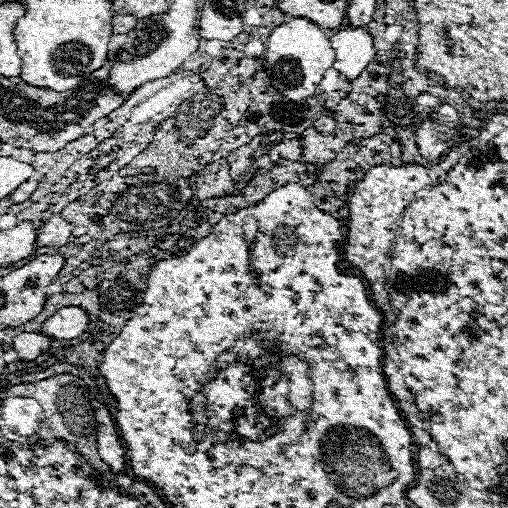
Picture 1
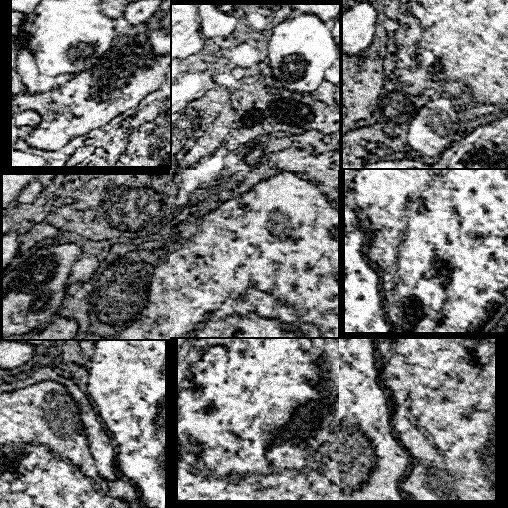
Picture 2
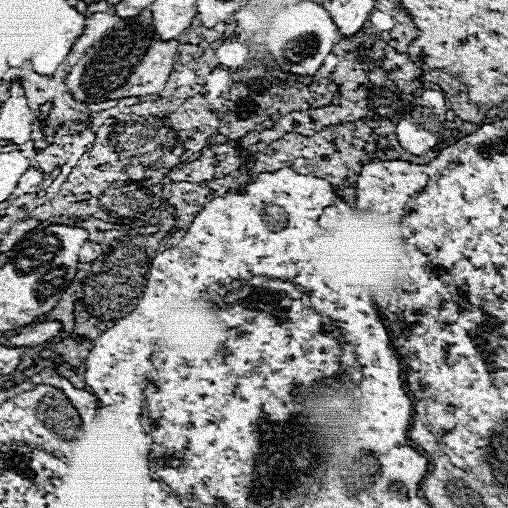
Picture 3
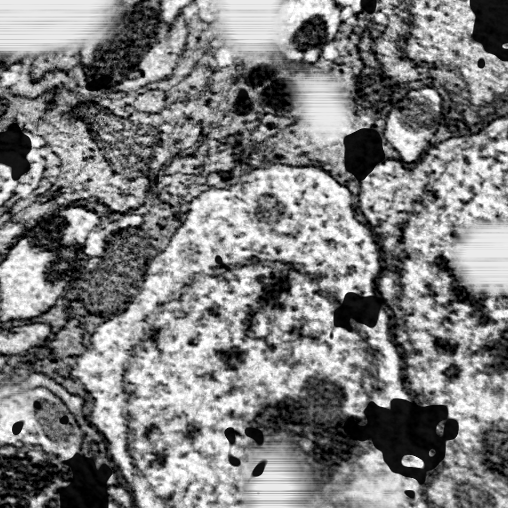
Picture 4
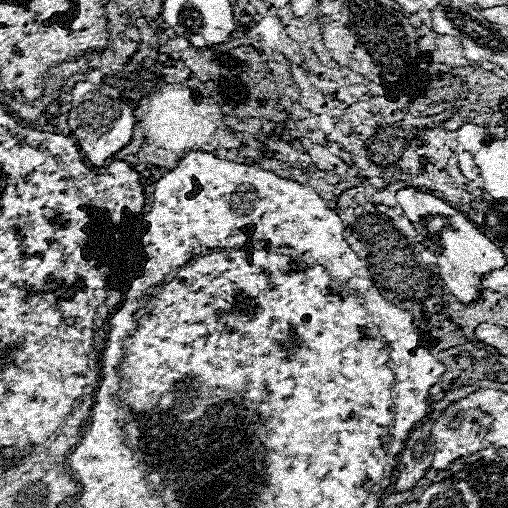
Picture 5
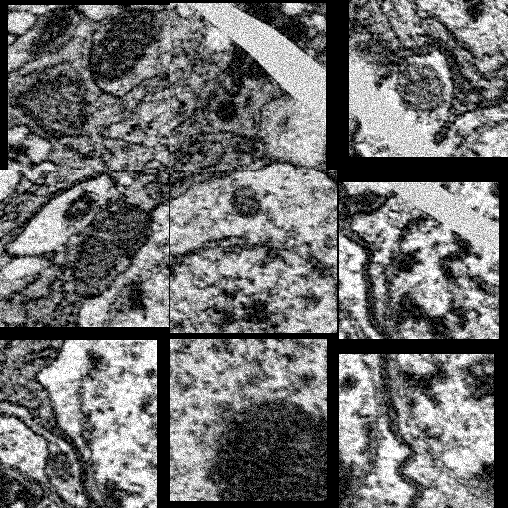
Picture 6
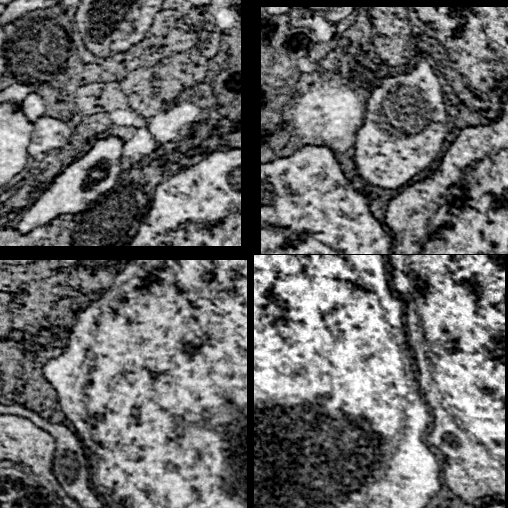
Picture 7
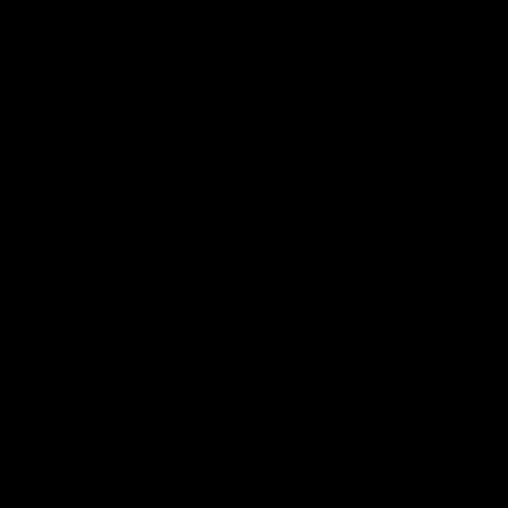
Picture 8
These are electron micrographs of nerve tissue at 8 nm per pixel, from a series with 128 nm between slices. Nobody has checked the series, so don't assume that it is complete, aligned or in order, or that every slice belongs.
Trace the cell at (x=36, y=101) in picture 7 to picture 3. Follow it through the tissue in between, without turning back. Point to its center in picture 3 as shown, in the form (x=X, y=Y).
(x=12, y=125)

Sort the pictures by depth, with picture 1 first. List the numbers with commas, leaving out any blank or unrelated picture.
1, 2, 3, 4, 5, 6, 7

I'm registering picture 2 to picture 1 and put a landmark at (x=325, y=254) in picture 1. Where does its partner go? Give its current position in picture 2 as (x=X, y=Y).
(x=324, y=252)

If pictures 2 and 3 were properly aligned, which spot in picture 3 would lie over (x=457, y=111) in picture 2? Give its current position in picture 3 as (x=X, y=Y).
(x=453, y=113)

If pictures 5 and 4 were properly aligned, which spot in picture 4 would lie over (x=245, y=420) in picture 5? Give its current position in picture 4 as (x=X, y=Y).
(x=262, y=420)

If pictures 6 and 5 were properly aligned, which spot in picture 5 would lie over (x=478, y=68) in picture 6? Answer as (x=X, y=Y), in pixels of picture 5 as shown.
(x=43, y=86)

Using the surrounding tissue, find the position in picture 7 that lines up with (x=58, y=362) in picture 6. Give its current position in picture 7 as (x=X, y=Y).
(x=71, y=357)

